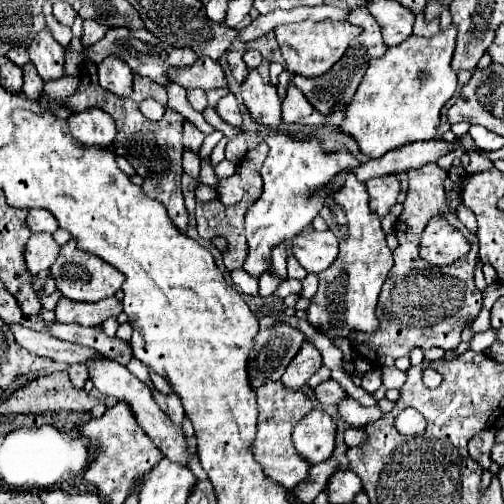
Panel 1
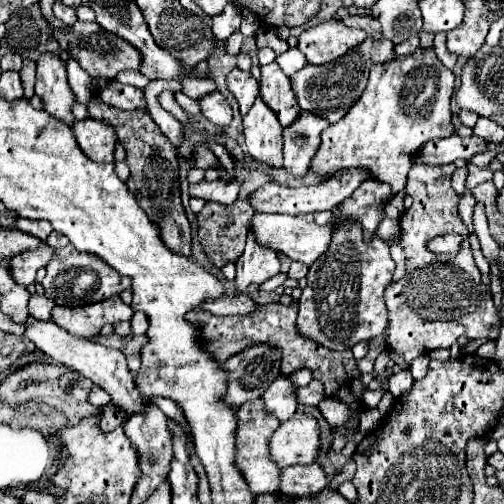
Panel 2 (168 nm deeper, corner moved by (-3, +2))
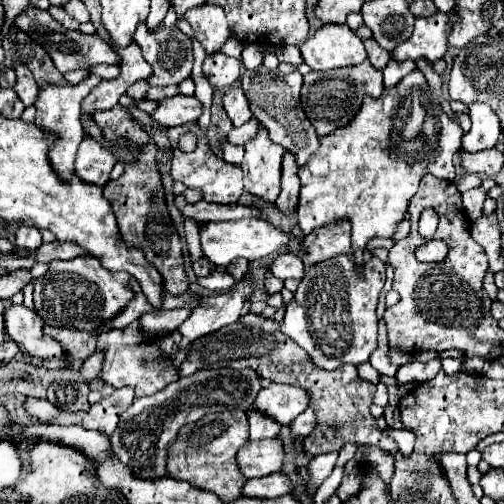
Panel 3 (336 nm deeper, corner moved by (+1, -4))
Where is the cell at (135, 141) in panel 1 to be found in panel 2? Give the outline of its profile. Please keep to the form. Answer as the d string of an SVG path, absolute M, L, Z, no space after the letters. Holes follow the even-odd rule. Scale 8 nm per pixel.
M95 94L89 102L89 116L95 120L107 122L115 134L117 140L123 144L127 152L127 164L131 168L131 176L127 180L127 188L135 194L137 204L143 208L143 212L149 216L153 224L159 226L159 234L163 244L179 254L179 256L191 256L191 224L185 216L185 210L181 206L181 192L179 192L179 160L175 154L175 146L165 138L165 134L159 130L159 126L153 122L147 110L143 112L119 112L117 108L107 108Z

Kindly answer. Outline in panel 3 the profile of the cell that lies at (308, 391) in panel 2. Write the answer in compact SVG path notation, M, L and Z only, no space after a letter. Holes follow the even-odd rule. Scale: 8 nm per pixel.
M271 384L269 388L261 388L253 408L281 424L291 424L301 412L309 408L309 398L311 396L303 388Z

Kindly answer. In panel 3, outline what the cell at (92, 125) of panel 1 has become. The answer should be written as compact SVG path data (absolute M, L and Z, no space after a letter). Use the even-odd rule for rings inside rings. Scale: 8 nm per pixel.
M85 136L83 142L79 144L77 158L75 158L75 174L91 184L107 184L109 172L113 170L117 158L107 152L97 140L91 136Z

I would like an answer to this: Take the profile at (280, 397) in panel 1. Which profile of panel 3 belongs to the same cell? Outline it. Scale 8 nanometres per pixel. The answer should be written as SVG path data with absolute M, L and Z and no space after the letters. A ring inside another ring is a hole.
M243 410L207 414L195 424L181 428L177 440L169 446L167 474L177 480L195 482L201 490L211 490L223 502L233 502L243 496L243 486L247 482L247 478L239 474L239 466L235 466L235 454L247 442L247 414Z

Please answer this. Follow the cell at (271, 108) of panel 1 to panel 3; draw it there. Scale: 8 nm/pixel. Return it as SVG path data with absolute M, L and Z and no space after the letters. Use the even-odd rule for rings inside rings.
M259 126L259 132L253 140L245 144L245 158L239 164L243 170L245 190L253 196L275 202L279 196L281 182L281 156L283 148L271 138L267 138L267 130Z

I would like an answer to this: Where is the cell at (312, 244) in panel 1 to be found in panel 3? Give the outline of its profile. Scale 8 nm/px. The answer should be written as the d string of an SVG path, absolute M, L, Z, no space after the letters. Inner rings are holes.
M243 218L235 222L207 222L199 230L199 236L203 246L203 256L207 256L217 266L227 266L235 258L245 258L251 262L279 252L289 252L299 258L299 246L303 246L303 238L293 236L291 232L285 232L261 218Z

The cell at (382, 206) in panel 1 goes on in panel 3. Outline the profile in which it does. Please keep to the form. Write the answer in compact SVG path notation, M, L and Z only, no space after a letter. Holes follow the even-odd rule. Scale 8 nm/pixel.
M339 220L333 224L321 226L319 230L313 230L303 240L303 246L309 250L307 256L303 258L303 264L313 266L337 254L347 254L350 259L353 259L350 240L351 225L347 220Z

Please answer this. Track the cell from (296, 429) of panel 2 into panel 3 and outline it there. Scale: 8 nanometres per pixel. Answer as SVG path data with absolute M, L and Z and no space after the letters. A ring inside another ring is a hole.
M279 436L255 440L243 446L237 454L237 464L245 478L259 478L265 474L281 472L283 468L283 442Z

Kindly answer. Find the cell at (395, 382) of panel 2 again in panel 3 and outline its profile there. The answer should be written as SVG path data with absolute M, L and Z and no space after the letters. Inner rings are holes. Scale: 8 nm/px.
M433 360L433 362L411 362L411 364L405 364L397 370L395 378L399 382L399 386L411 382L411 380L417 380L417 382L423 382L423 380L429 380L433 378L437 372L441 370L441 360Z

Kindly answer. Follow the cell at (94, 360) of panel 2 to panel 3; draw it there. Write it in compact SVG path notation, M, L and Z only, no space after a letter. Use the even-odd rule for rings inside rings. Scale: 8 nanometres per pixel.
M11 306L5 312L5 328L11 340L39 360L65 360L67 352L55 338L43 334L43 320L25 306Z

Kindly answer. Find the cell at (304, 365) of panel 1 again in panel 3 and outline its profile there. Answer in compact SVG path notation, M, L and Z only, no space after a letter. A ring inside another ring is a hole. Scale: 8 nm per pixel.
M249 410L247 416L249 416L249 440L273 438L281 430L279 422L271 422L271 418L263 418L259 410Z

